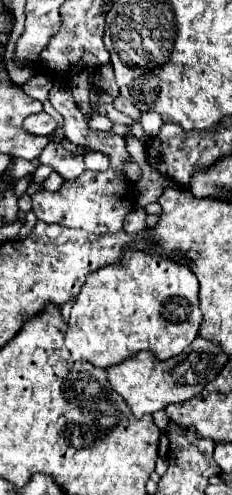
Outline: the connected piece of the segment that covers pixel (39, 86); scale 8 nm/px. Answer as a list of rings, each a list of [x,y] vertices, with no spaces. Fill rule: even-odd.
[[[37,74],[26,82],[22,89],[27,95],[39,100],[43,104],[44,111],[55,118],[57,129],[63,129],[63,117],[51,106],[49,101],[49,90],[51,90],[52,86],[51,78],[44,74]]]

